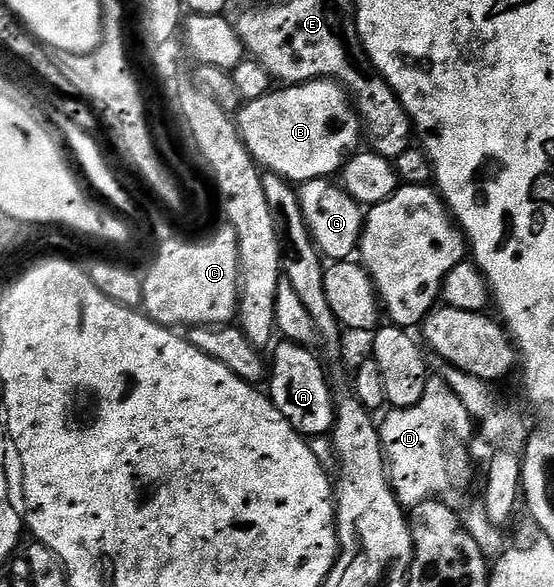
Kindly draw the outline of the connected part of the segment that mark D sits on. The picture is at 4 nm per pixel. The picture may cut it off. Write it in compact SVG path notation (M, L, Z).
M432 376L430 380L427 382L427 386L425 387L425 395L421 399L421 403L417 403L413 407L405 407L404 409L391 409L389 415L391 417L387 417L384 421L380 420L378 422L379 426L379 438L381 439L381 447L383 448L383 458L387 460L387 474L389 475L389 479L391 480L391 486L393 487L393 491L397 495L397 499L402 503L404 509L410 511L412 509L417 508L421 503L425 503L426 501L440 501L441 503L445 503L450 509L456 513L461 519L461 523L464 527L469 531L469 535L473 535L473 539L477 539L477 543L481 547L481 551L485 556L487 556L488 562L494 563L498 561L501 555L505 555L509 548L509 542L503 538L504 530L502 528L497 527L493 523L489 523L489 515L485 511L485 507L483 506L483 498L482 496L476 495L475 497L471 494L471 429L473 433L473 420L469 413L466 410L465 404L461 403L461 399L457 397L457 395L447 386L446 382L440 376Z

